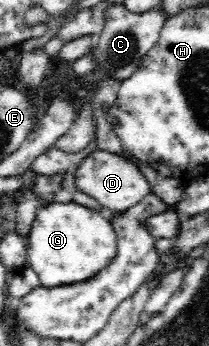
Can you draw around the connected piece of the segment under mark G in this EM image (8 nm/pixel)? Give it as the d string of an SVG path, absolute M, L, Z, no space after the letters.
M74 201L40 207L28 234L27 264L38 275L44 288L91 281L116 258L117 235L110 217Z

